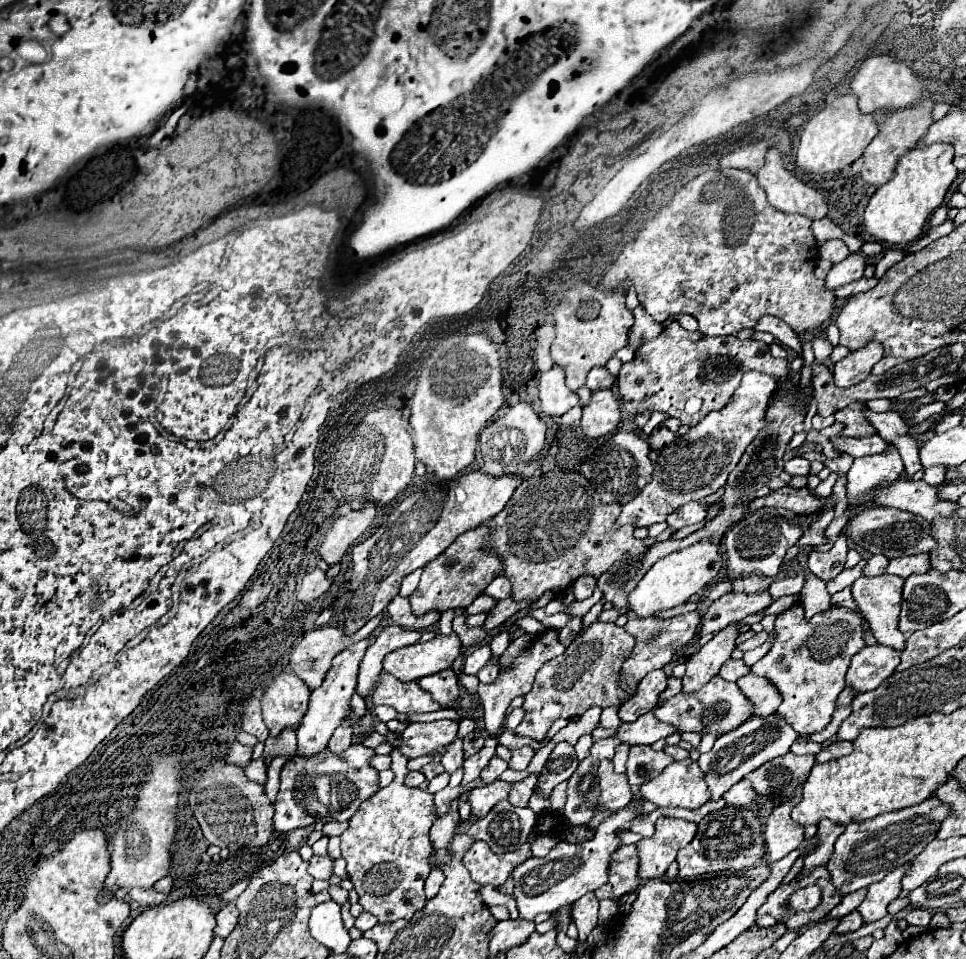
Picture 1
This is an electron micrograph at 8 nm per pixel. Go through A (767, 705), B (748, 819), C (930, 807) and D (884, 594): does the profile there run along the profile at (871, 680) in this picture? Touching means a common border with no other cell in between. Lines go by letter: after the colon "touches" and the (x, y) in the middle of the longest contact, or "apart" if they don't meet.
A: apart
B: apart
C: apart
D: touches (889, 646)

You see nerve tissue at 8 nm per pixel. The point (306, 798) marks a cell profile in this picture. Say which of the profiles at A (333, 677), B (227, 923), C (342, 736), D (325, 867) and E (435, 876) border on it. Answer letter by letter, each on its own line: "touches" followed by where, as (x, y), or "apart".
A: touches (313, 755)
B: apart
C: touches (340, 754)
D: apart
E: apart

